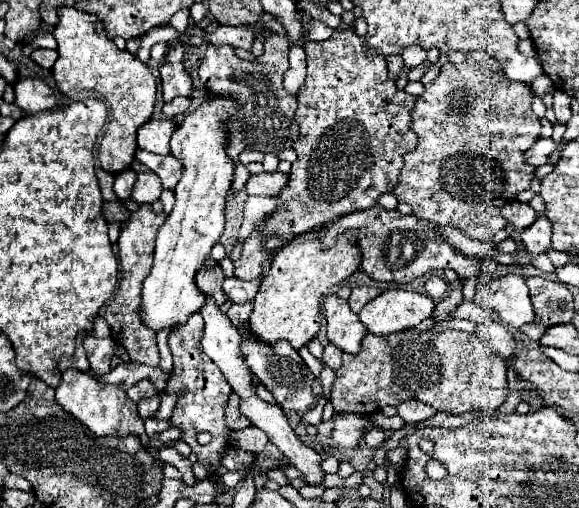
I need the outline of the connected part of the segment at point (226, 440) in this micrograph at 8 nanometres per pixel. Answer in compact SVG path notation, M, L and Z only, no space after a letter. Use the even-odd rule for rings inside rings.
M198 312L192 314L186 324L172 328L172 332L168 336L168 346L174 356L174 368L172 368L172 376L168 378L164 392L176 394L176 398L178 398L174 414L168 420L170 426L180 428L180 432L182 432L180 438L198 456L198 464L202 464L206 470L214 472L222 466L224 450L230 444L232 430L226 426L224 410L226 410L226 402L228 402L232 388L230 388L228 380L224 378L224 374L220 372L220 368L216 368L216 364L212 364L212 360L208 360L208 356L204 356L204 352L200 352L202 330L204 330L204 322ZM198 432L208 432L212 436L212 442L208 442L206 446L200 446L196 442Z

